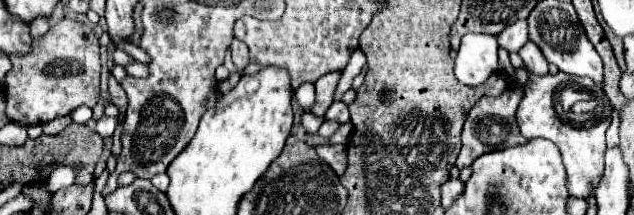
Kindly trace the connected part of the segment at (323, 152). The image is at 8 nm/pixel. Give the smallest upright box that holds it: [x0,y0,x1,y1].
[315,144,347,177]

